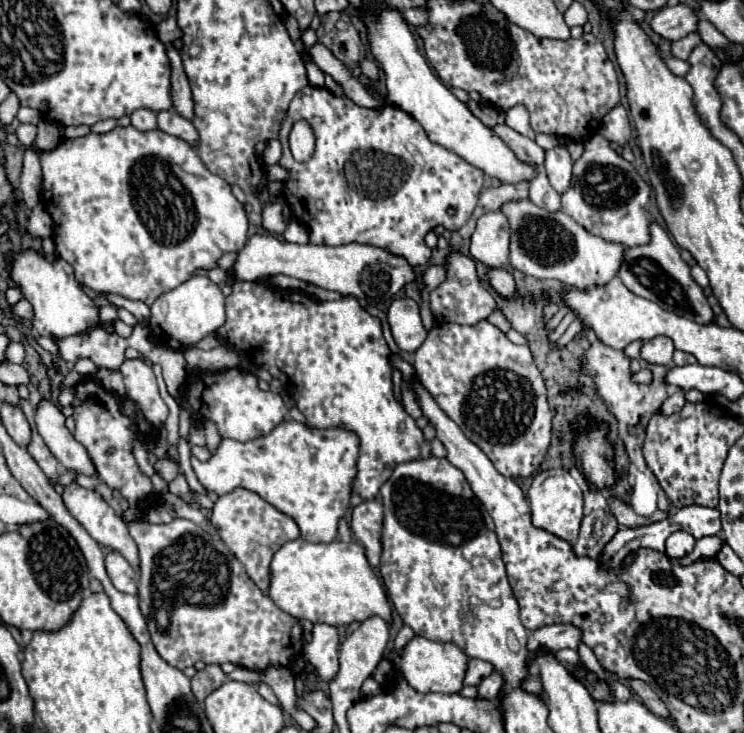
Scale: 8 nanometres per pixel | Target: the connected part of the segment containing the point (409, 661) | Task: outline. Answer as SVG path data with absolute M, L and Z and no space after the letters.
M416 636L412 642L408 642L404 646L404 654L400 654L400 658L396 660L396 664L400 666L402 676L408 680L408 684L416 692L422 692L422 694L460 692L464 686L468 662L470 662L470 658L456 644L440 644L440 642L432 642L428 638L422 638L422 636Z

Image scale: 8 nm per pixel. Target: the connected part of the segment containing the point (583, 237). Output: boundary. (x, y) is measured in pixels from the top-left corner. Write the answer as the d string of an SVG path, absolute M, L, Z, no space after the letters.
M510 200L502 204L500 212L510 224L510 256L508 264L526 276L534 278L554 278L566 286L588 288L596 284L610 282L620 268L624 246L610 244L580 224L576 224L564 212L548 212L538 208L530 200Z

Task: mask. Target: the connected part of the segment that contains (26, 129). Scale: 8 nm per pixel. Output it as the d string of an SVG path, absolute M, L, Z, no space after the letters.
M20 124L18 130L16 130L16 136L22 142L22 146L28 148L28 146L32 146L32 142L36 138L36 126L32 126L32 124Z

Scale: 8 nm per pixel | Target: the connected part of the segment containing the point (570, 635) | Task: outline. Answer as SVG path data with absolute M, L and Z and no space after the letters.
M554 624L534 630L528 638L528 668L534 664L534 652L538 652L538 644L546 644L550 652L562 648L576 648L580 644L580 630L570 624Z

